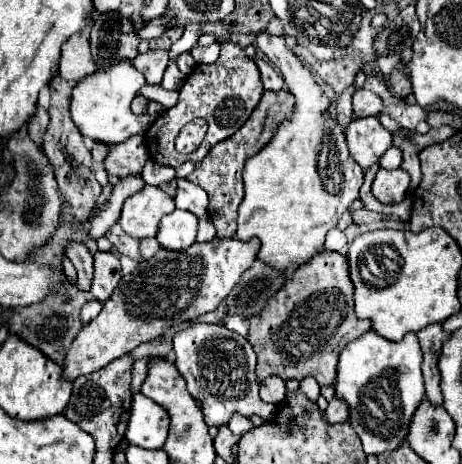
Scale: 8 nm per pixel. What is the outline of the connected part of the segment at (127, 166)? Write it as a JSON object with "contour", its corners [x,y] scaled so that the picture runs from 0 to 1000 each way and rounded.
{"contour":[[[292,291],[236,325],[227,343],[227,364],[236,377],[271,386],[279,377],[305,377],[318,343],[323,325],[316,302],[310,300],[310,291]]]}

